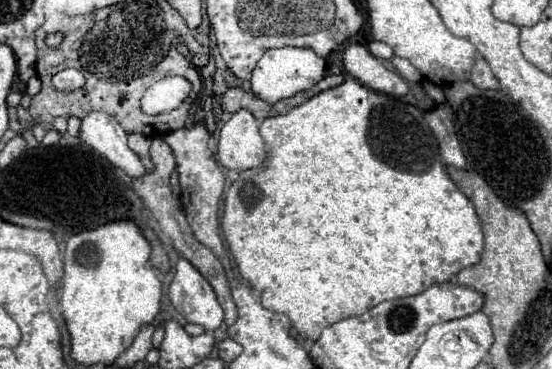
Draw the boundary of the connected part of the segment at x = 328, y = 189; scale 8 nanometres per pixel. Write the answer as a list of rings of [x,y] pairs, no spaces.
[[[347,77],[346,81],[344,81],[342,85],[332,87],[332,89],[326,89],[326,91],[322,91],[322,93],[314,95],[312,99],[308,99],[306,103],[302,103],[302,105],[298,105],[298,107],[294,107],[292,111],[288,111],[288,113],[284,113],[284,115],[276,115],[276,117],[270,117],[270,119],[258,120],[258,123],[260,123],[258,133],[260,133],[260,137],[262,137],[262,139],[264,139],[264,143],[266,143],[266,151],[268,151],[268,155],[266,155],[266,161],[262,163],[262,167],[242,171],[242,173],[240,173],[240,177],[238,177],[238,179],[232,183],[232,187],[228,189],[226,199],[224,199],[224,213],[222,213],[222,231],[224,231],[224,237],[226,237],[226,241],[228,241],[230,251],[232,251],[232,255],[234,255],[234,261],[236,261],[236,265],[238,265],[240,275],[242,275],[242,277],[244,277],[244,279],[246,279],[246,281],[248,281],[248,283],[250,283],[250,285],[260,293],[262,305],[264,305],[266,309],[270,309],[270,311],[276,311],[276,313],[284,313],[284,315],[288,315],[288,319],[290,319],[292,327],[296,327],[296,329],[298,329],[298,333],[300,333],[302,337],[306,337],[306,339],[316,341],[316,339],[320,337],[320,331],[322,331],[324,327],[328,327],[328,325],[332,325],[332,323],[336,323],[336,321],[342,321],[342,319],[346,319],[346,317],[362,315],[362,313],[366,313],[368,309],[376,307],[376,305],[378,305],[378,303],[382,303],[382,301],[388,301],[388,299],[400,299],[400,297],[410,297],[410,295],[418,295],[418,293],[426,291],[428,287],[432,287],[434,283],[450,281],[450,279],[454,279],[454,275],[456,275],[456,273],[460,273],[462,269],[472,267],[472,265],[476,265],[476,263],[480,261],[480,253],[482,253],[482,247],[484,247],[484,237],[482,237],[482,225],[480,225],[480,219],[478,219],[478,215],[476,215],[476,211],[474,211],[474,205],[472,205],[472,201],[470,201],[470,199],[468,199],[468,197],[466,197],[466,195],[464,195],[464,193],[454,185],[454,181],[450,179],[450,175],[448,175],[448,167],[452,167],[452,165],[444,165],[444,161],[442,161],[442,157],[440,157],[440,145],[438,145],[436,137],[432,135],[430,127],[428,127],[426,123],[418,121],[414,115],[424,115],[424,113],[422,113],[420,109],[416,109],[414,105],[402,103],[400,99],[390,97],[390,95],[382,95],[382,93],[378,93],[378,91],[370,91],[368,87],[364,87],[364,85],[354,78]]]

